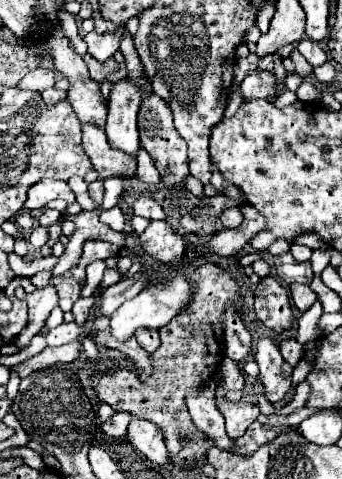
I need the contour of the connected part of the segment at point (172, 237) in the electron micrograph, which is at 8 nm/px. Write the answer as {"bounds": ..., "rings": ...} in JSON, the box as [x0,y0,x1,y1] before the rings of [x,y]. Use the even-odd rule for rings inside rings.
{"bounds":[140,220,186,264],"rings":[[[152,220],[150,226],[140,234],[140,244],[148,256],[162,264],[176,264],[186,250],[182,234],[168,222],[160,220]]]}

